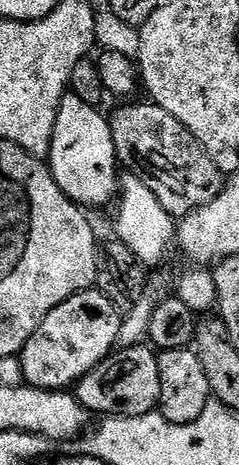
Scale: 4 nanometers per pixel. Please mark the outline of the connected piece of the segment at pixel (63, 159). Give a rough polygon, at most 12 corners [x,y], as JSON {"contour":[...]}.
{"contour":[[73,91],[57,111],[47,162],[74,203],[116,198],[116,136]]}

